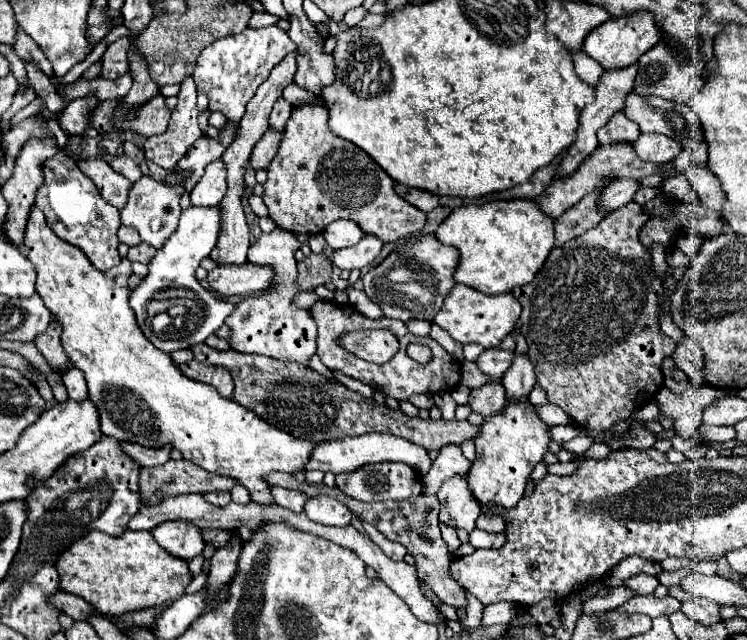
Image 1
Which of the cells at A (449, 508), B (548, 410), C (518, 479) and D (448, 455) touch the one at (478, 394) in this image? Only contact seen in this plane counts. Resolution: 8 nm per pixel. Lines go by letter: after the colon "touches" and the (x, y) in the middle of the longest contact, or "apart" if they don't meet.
A: apart
B: apart
C: touches (499, 411)
D: apart

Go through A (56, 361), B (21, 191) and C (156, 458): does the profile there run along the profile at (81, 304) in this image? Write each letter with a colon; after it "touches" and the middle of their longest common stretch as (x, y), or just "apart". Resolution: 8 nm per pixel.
A: touches (61, 341)
B: touches (26, 226)
C: touches (148, 446)

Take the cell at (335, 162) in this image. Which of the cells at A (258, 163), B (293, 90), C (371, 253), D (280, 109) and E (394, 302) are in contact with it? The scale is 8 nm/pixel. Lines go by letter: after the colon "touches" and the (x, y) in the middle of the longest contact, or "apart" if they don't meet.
A: touches (276, 151)
B: touches (304, 102)
C: touches (376, 235)
D: touches (287, 119)
E: touches (408, 236)

